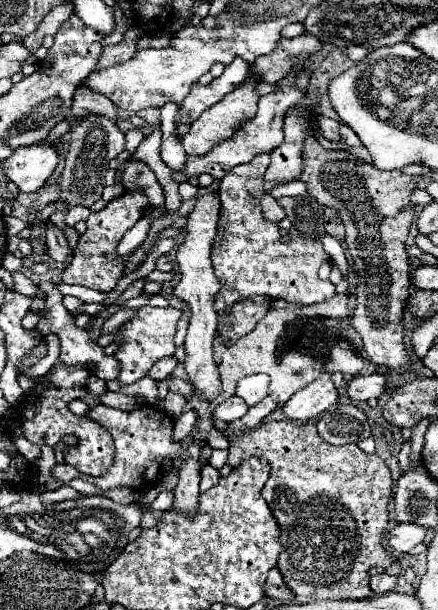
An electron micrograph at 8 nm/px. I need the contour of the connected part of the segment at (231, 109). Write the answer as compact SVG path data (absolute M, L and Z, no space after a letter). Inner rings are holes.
M251 76L239 86L235 88L233 92L229 92L221 102L213 104L211 108L207 108L207 112L203 112L199 116L199 120L195 120L191 126L189 126L189 132L183 138L183 148L187 154L207 154L217 142L223 142L227 138L233 136L233 132L239 128L241 120L245 118L251 118L257 110L257 100L259 96L253 92L253 86L255 86L257 80L253 80Z

